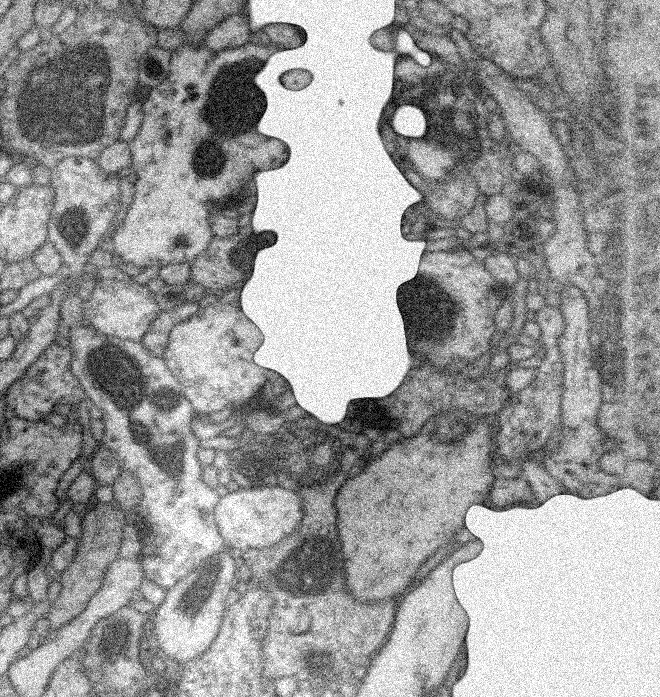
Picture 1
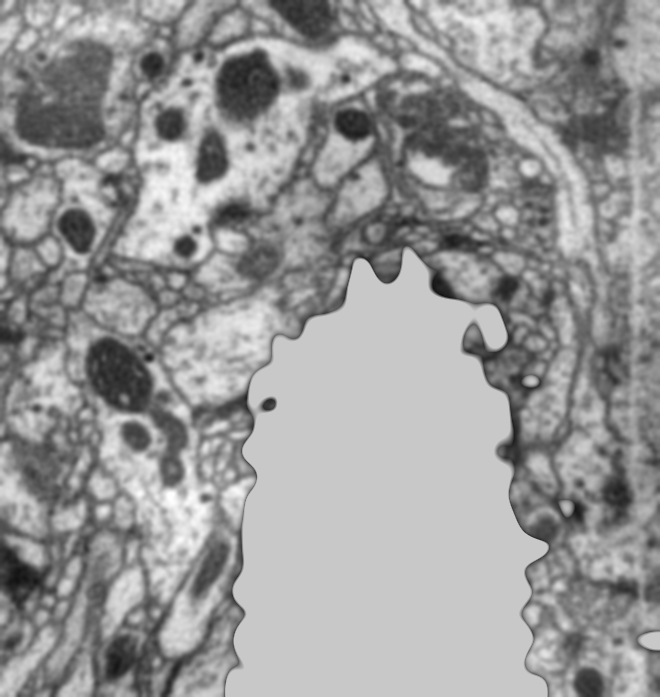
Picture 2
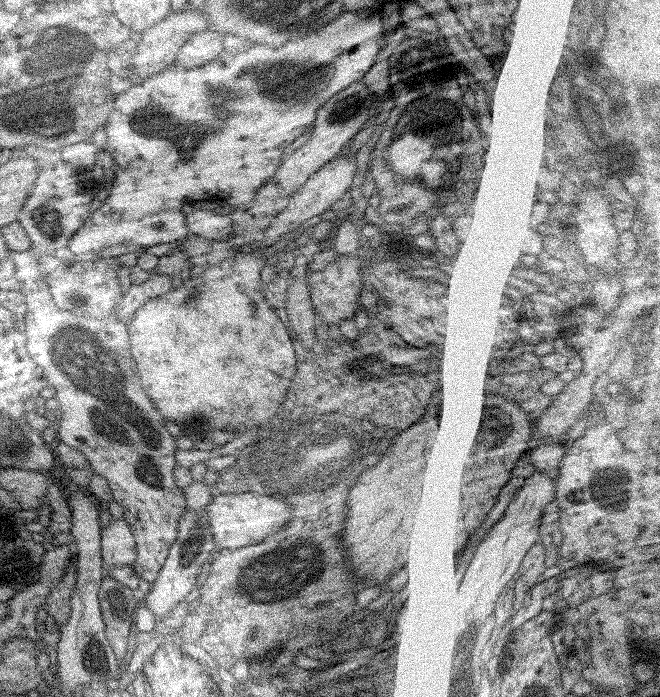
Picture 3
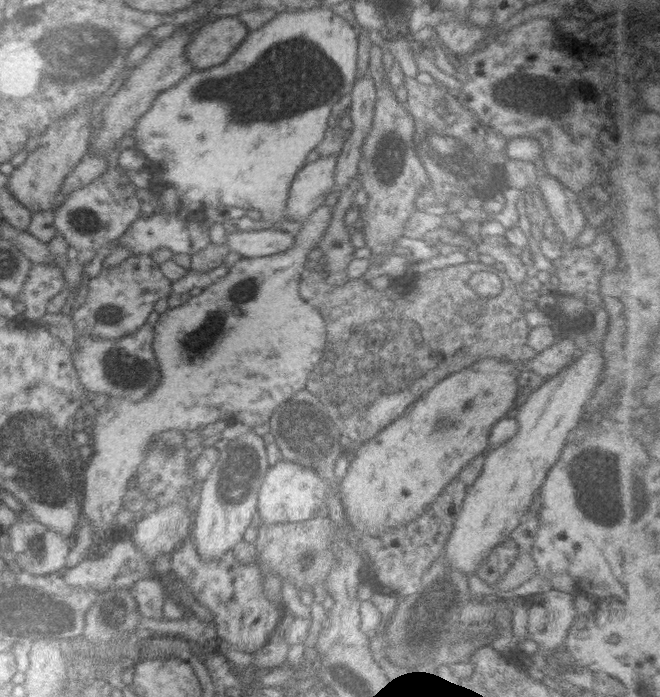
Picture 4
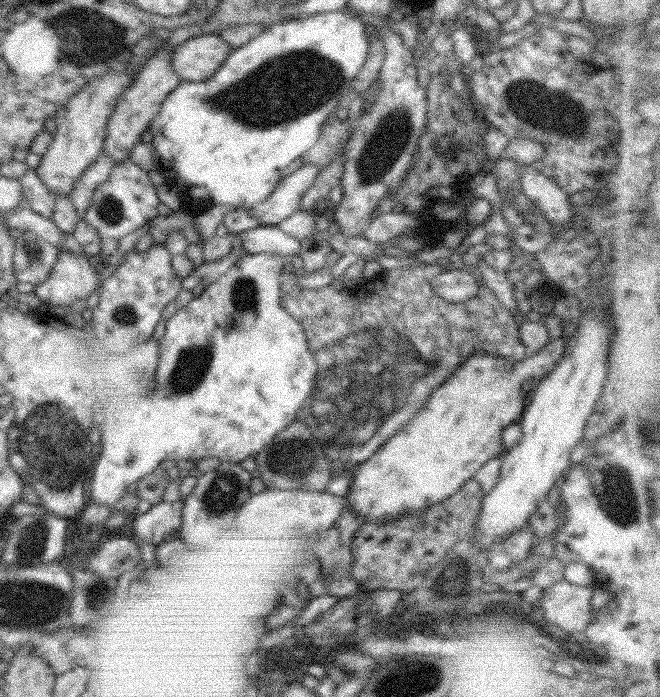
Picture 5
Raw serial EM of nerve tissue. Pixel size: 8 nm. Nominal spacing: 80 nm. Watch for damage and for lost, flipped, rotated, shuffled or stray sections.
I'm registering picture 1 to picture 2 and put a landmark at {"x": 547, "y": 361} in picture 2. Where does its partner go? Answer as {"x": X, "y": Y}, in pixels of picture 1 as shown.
{"x": 539, "y": 366}

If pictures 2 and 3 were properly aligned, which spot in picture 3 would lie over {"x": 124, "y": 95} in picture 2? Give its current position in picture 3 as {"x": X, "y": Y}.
{"x": 100, "y": 91}

